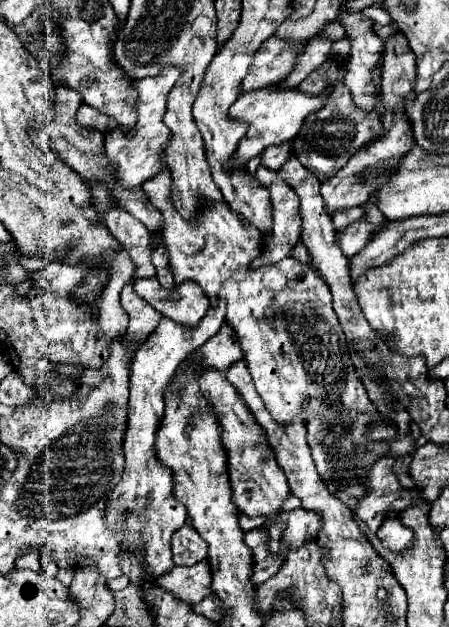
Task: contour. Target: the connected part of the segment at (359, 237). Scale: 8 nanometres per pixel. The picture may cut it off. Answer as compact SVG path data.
M366 201L362 205L362 209L364 209L364 219L354 221L350 227L346 227L338 233L338 243L344 251L344 255L348 255L348 257L356 255L360 251L360 247L364 247L376 231L378 233L382 231L380 225L386 225L386 221L388 221L384 217L384 213L380 213L372 201Z

